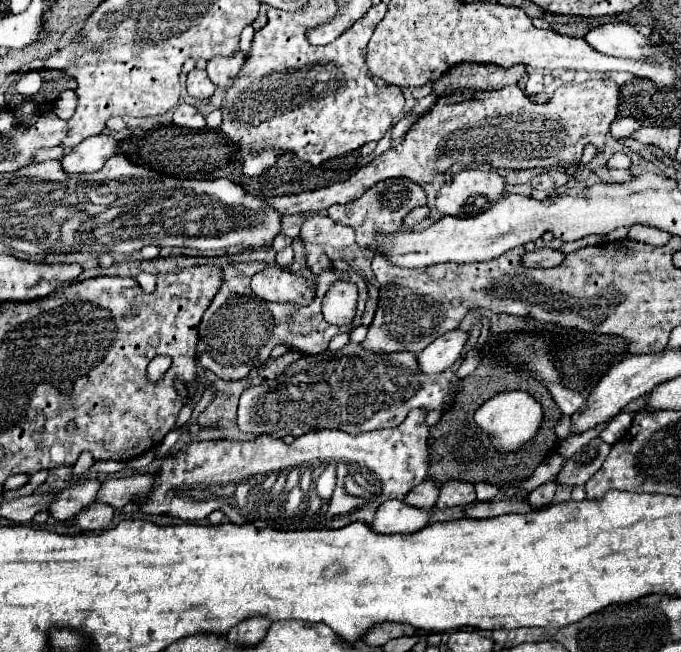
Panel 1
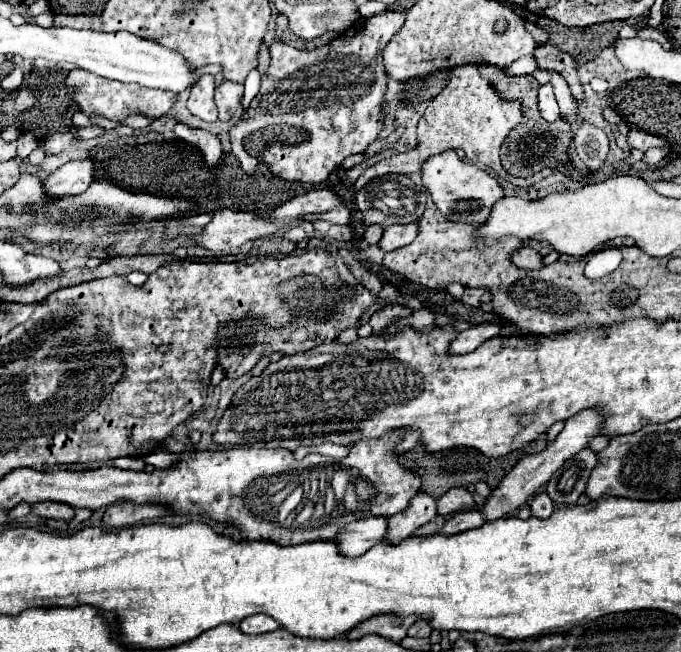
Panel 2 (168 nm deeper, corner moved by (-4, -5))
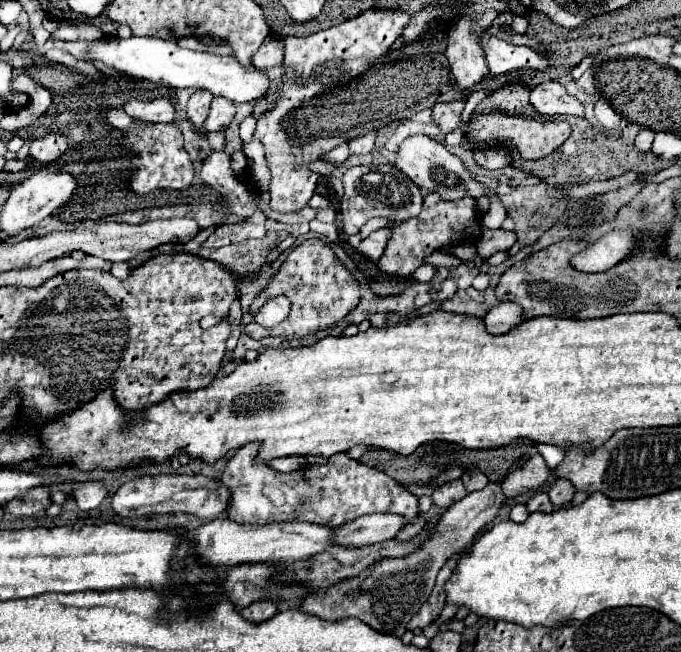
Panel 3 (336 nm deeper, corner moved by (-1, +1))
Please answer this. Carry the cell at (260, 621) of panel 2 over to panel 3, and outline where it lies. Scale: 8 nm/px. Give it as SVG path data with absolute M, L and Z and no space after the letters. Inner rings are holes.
M272 598L256 600L256 604L250 604L248 608L240 610L240 614L250 622L264 622L264 620L272 618L276 612L278 612L278 604Z

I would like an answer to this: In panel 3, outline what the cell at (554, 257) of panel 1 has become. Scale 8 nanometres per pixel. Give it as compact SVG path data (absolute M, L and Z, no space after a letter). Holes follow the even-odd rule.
M482 228L480 232L480 238L478 238L478 254L482 258L490 258L492 254L496 252L506 252L510 250L510 246L516 242L516 236L514 232L506 232L502 228L498 230L488 230L488 228Z

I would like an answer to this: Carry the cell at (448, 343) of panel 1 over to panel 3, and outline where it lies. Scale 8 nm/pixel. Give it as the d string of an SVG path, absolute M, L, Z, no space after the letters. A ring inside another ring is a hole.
M502 302L500 306L492 308L486 318L484 318L484 324L486 324L486 330L490 334L508 334L510 330L518 328L524 318L522 318L522 306L520 304L514 304L514 302Z

